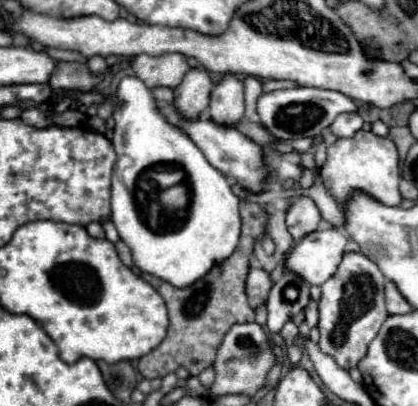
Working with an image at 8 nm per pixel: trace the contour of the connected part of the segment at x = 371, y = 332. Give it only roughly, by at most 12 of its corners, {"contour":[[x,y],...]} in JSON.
{"contour":[[344,254],[322,284],[320,348],[356,368],[384,318],[384,276]]}

